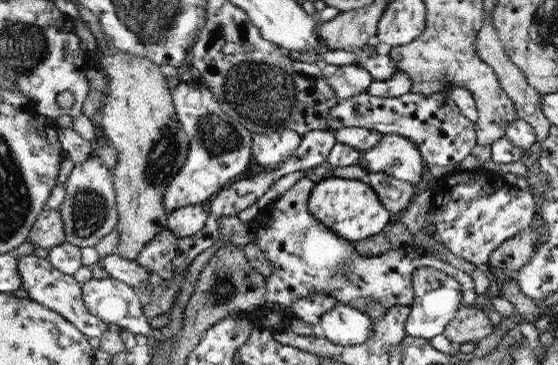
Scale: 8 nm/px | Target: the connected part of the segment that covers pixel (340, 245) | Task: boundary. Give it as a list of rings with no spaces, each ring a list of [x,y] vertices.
[[[303,178],[300,179],[292,188],[280,195],[265,208],[255,212],[250,221],[252,232],[256,234],[256,244],[264,252],[266,259],[272,265],[272,274],[266,277],[266,305],[258,307],[258,310],[242,311],[250,322],[255,325],[264,326],[270,330],[284,330],[289,327],[290,310],[296,300],[300,300],[310,294],[320,290],[328,292],[336,298],[336,305],[349,304],[352,298],[372,297],[378,300],[386,309],[395,305],[410,306],[415,301],[414,274],[420,271],[440,272],[451,275],[462,284],[462,305],[474,306],[476,299],[474,291],[474,281],[472,277],[455,268],[448,262],[444,262],[436,256],[424,255],[424,251],[419,247],[401,247],[391,249],[377,256],[363,256],[356,251],[355,244],[351,240],[344,239],[335,231],[332,231],[327,224],[323,224],[312,214],[308,207],[308,199],[315,189],[314,181]]]

